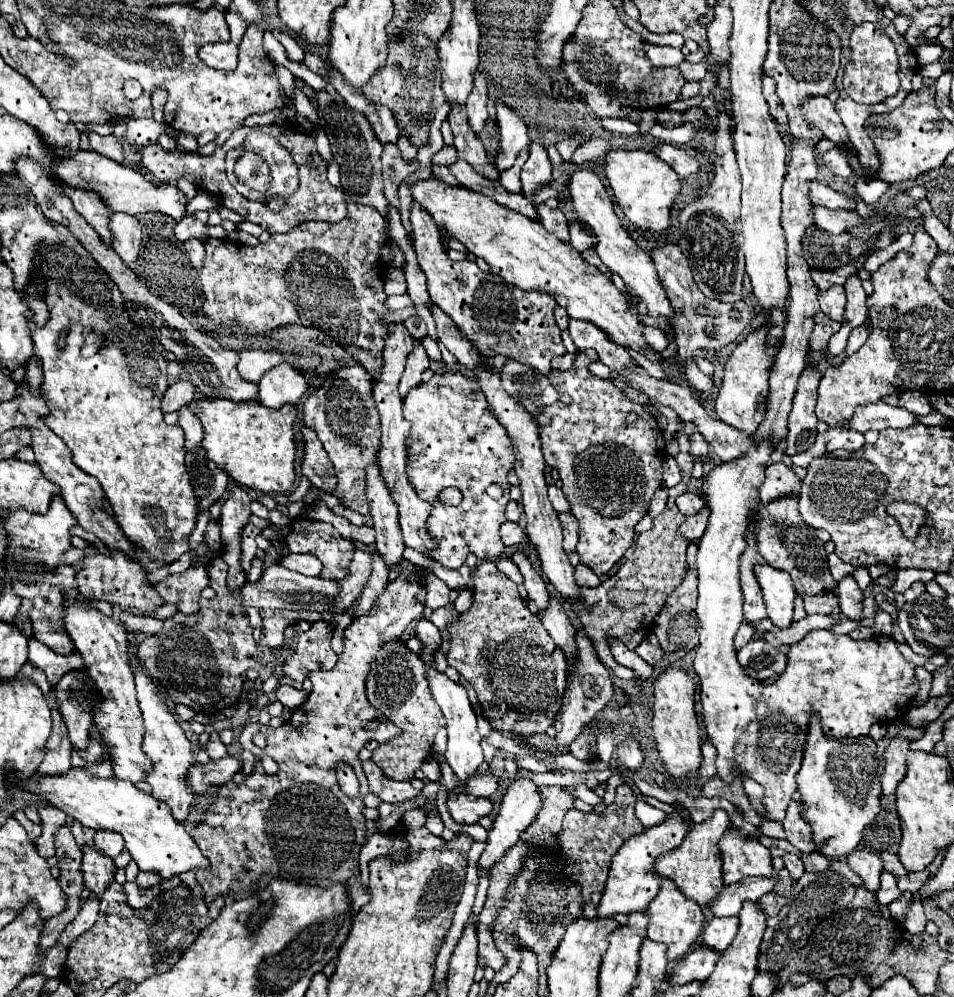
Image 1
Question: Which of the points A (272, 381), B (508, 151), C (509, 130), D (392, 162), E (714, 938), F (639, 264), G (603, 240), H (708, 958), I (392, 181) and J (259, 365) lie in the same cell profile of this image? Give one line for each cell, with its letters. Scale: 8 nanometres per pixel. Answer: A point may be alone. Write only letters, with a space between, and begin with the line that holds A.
A
B C
D I
E
F G
H
J

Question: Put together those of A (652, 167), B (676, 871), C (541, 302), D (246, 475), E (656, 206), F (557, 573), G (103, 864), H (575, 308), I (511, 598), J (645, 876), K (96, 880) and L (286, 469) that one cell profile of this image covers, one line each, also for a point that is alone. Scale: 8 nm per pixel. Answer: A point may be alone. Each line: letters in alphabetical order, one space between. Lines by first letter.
A E
B
C
D L
F
G K
H
I
J

